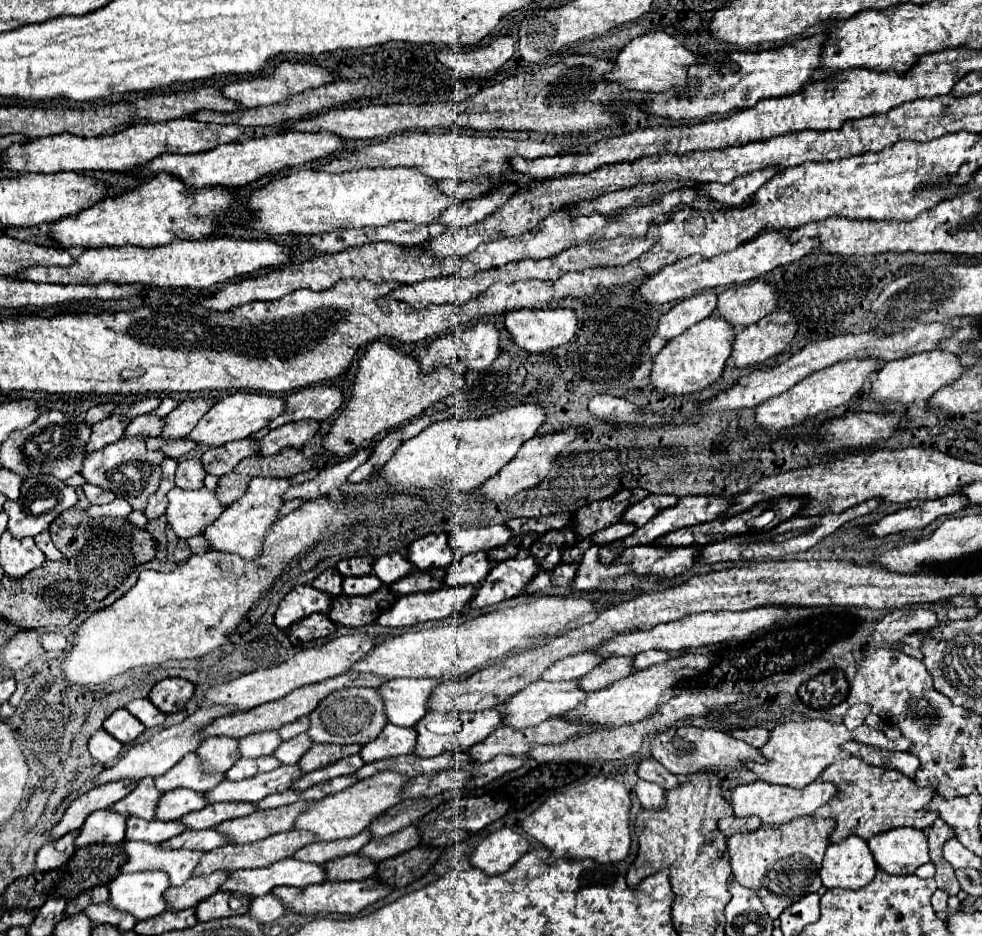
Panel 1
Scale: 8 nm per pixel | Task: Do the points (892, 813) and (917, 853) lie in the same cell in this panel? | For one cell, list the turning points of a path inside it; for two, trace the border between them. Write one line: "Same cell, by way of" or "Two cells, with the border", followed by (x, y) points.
Two cells, with the border (867, 841), (869, 841), (871, 837), (874, 837), (879, 833), (884, 833), (890, 831), (891, 829), (898, 829), (899, 827), (908, 827), (927, 831)

